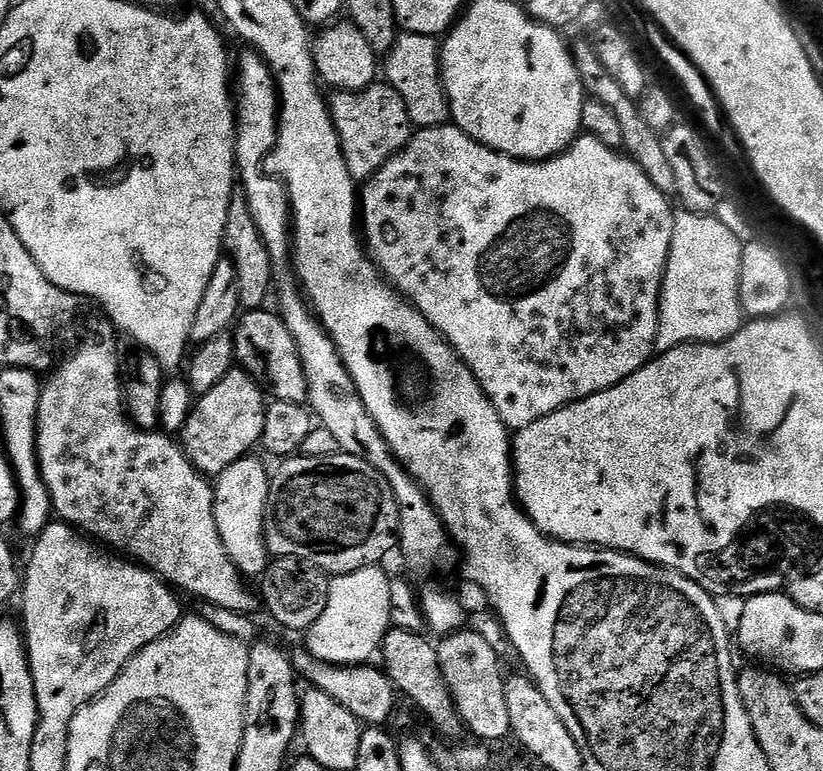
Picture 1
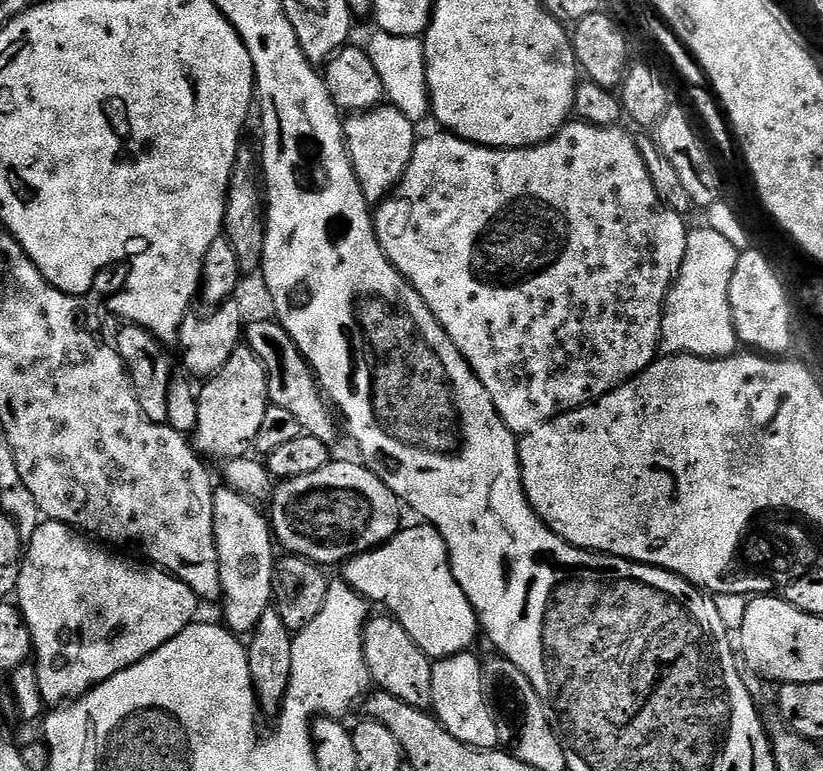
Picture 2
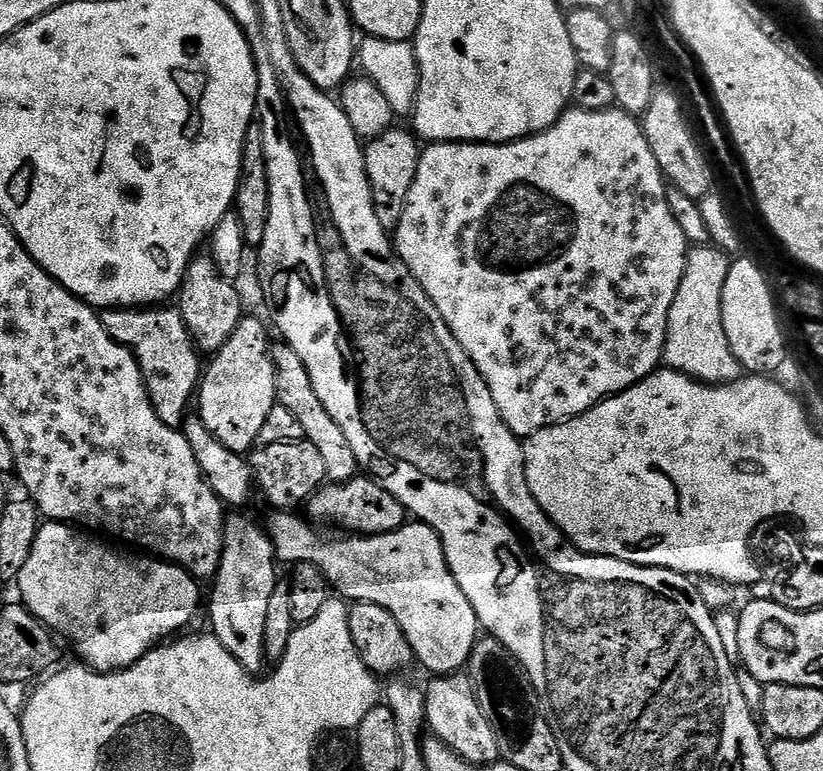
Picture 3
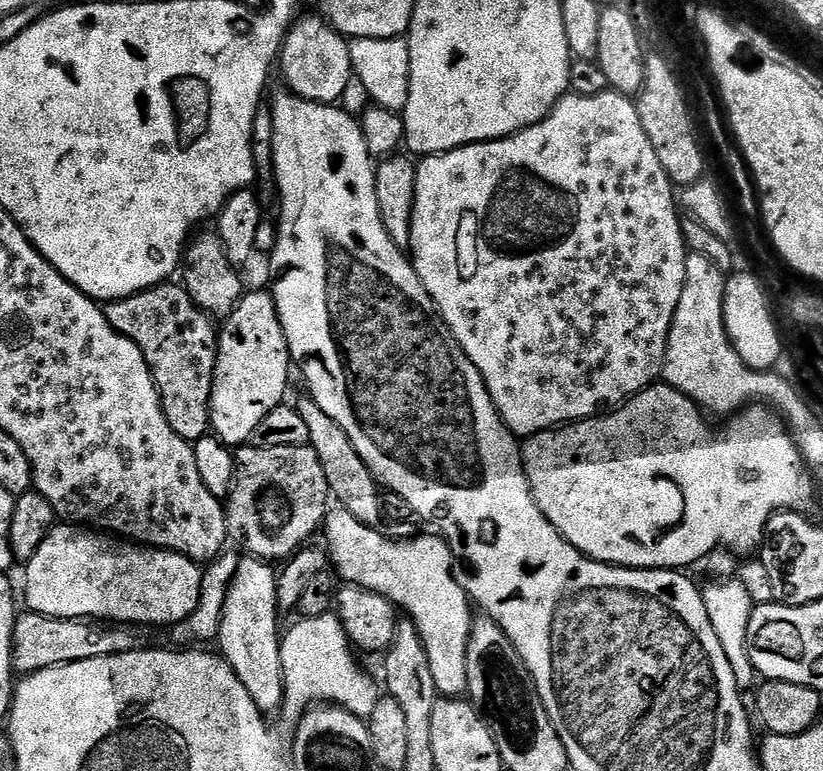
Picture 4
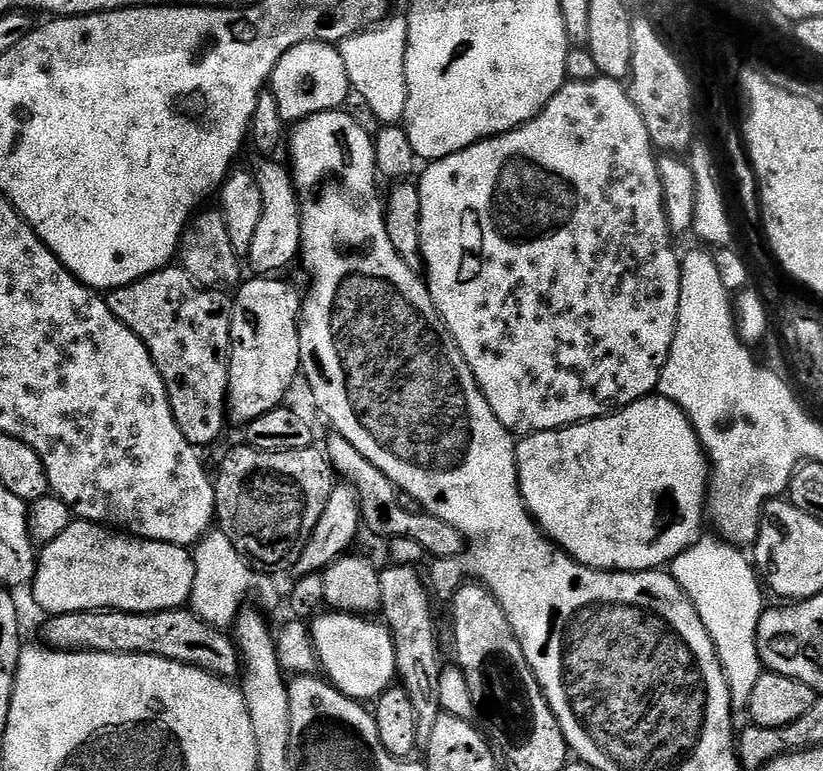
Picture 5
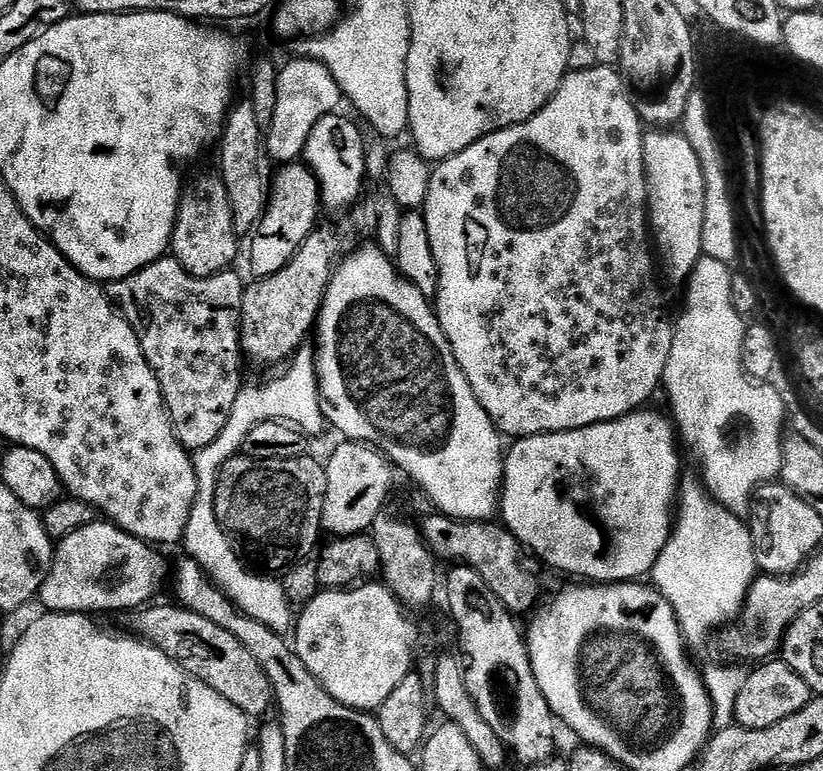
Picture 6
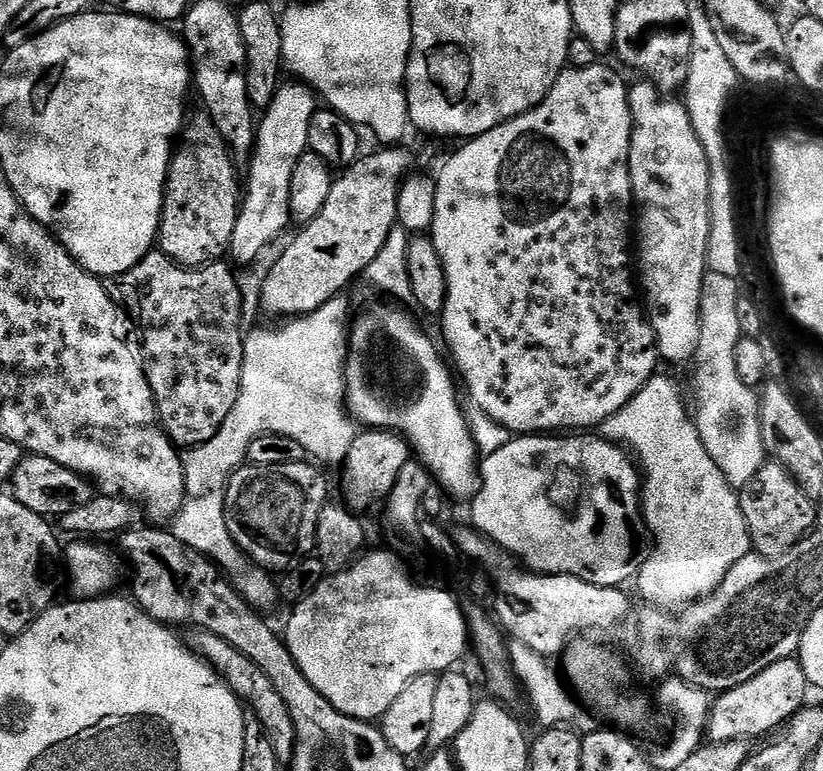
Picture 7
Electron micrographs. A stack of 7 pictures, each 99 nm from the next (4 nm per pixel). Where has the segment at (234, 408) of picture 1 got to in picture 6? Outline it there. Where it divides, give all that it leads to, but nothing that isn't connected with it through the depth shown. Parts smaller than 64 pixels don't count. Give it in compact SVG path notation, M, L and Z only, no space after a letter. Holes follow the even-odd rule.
M317 227L284 269L245 287L240 315L240 347L247 359L249 356L260 364L280 365L291 361L307 341L304 339L307 336L309 339L315 329L334 266L344 259L353 247L351 244L350 229Z

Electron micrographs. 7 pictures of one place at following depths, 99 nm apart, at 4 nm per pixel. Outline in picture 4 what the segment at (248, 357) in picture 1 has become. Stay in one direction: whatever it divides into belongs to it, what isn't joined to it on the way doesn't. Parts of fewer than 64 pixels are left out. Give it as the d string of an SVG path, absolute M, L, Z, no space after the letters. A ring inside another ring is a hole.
M311 398L299 401L298 407L302 414L302 422L306 422L306 430L310 430L308 444L318 454L322 470L326 473L329 493L335 499L337 496L340 499L337 500L339 507L354 514L354 518L358 518L364 524L379 525L379 520L382 520L381 489L372 477L366 462L362 462L358 450L354 450L346 430L342 430L342 426L338 426L338 422L334 422L334 418L330 418L330 414L326 414L326 410L322 410L322 406L315 404Z

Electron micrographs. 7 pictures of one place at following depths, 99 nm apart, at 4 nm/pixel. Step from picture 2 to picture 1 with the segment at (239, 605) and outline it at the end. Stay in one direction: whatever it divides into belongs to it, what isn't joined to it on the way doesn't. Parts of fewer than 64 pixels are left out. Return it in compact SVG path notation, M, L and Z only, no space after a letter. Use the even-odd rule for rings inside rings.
M249 454L234 462L234 466L230 466L214 480L216 525L228 557L245 578L262 577L270 563L268 545L264 543L264 515L268 509L270 472L264 469L262 461L255 460L254 457L255 455Z

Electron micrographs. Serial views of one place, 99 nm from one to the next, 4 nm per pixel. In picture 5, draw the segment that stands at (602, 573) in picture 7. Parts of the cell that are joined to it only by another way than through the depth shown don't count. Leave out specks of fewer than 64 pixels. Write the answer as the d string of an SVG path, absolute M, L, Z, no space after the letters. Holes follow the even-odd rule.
M649 394L596 420L582 420L566 428L525 435L516 446L516 468L520 472L520 492L524 495L524 502L532 514L532 519L536 521L540 531L572 556L577 564L600 568L603 572L651 572L671 565L673 560L678 559L686 549L701 539L700 527L706 524L706 497L710 491L708 457L704 454L700 436L688 415L665 396Z

